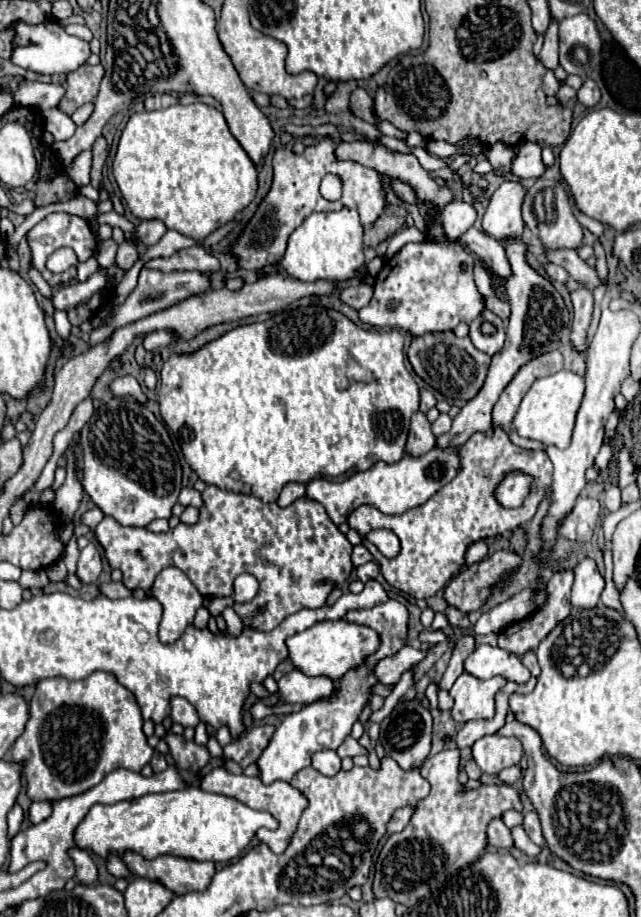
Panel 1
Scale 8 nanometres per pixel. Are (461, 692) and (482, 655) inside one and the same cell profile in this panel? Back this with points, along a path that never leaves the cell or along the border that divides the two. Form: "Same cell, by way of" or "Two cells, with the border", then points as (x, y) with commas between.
Two cells, with the border (464, 671), (472, 674), (475, 678), (483, 680), (488, 680), (495, 676), (503, 676), (508, 681)

